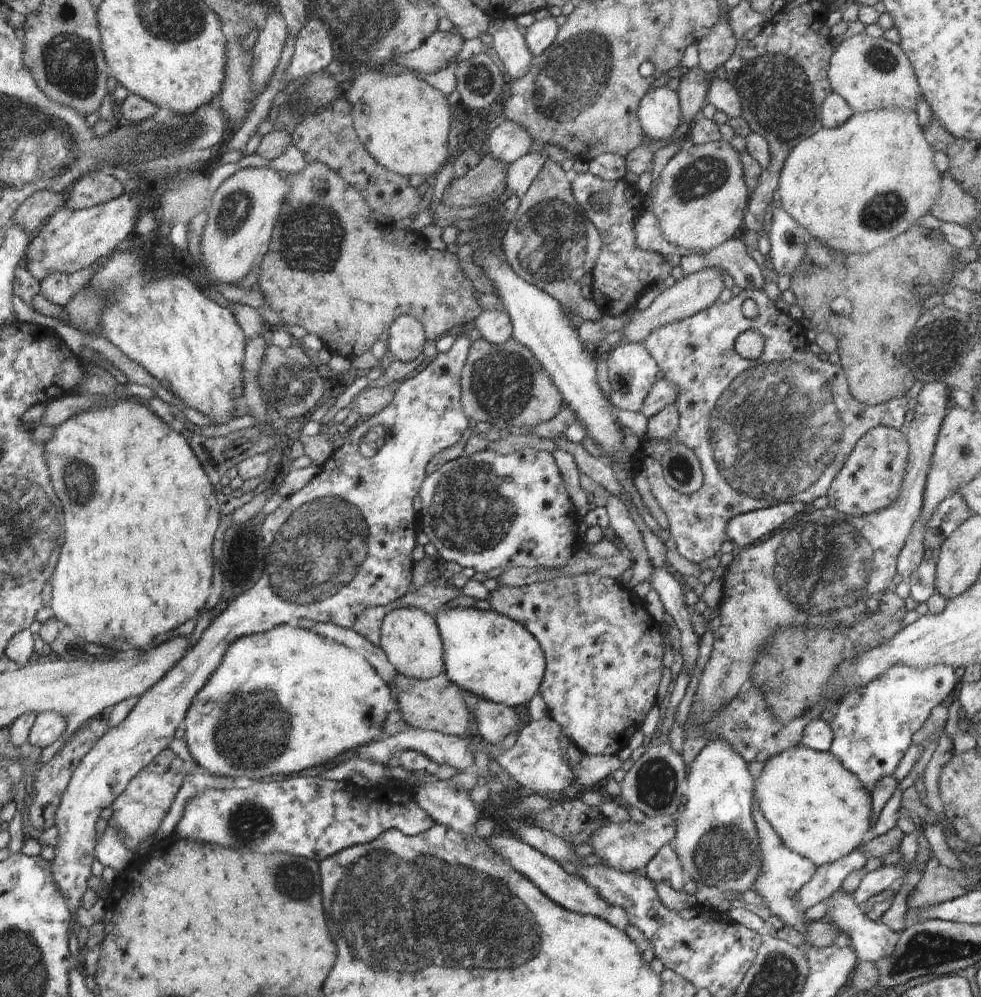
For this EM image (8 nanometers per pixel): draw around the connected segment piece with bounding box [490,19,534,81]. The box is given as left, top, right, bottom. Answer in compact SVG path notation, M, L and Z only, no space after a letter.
M507 19L504 24L492 29L493 49L502 60L508 81L526 76L534 55L530 52L525 36L518 32L515 19Z

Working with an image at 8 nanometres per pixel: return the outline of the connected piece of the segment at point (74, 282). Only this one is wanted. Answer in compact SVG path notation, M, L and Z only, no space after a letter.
M106 258L97 260L89 267L83 268L78 272L68 273L52 273L41 282L41 293L44 298L50 302L63 307L70 302L80 289L86 287L96 271L103 265Z

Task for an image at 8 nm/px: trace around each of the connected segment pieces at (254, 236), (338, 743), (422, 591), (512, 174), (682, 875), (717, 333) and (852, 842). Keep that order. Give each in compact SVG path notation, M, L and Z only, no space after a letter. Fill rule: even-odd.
M246 167L245 169L240 169L236 171L233 175L230 175L227 179L221 183L218 189L213 194L211 198L211 205L208 209L208 220L206 225L204 226L204 232L201 236L200 240L200 260L199 262L195 262L196 266L200 267L198 272L198 277L200 278L200 273L206 273L210 280L214 280L215 282L224 282L224 284L233 284L240 285L247 276L252 273L255 269L262 267L264 256L268 252L270 241L272 238L272 231L274 228L274 223L276 219L279 217L281 206L286 194L289 191L289 182L286 182L286 179L281 175L281 172L276 172L271 170L269 167Z
M288 623L276 625L263 633L236 639L224 653L220 666L212 673L210 680L195 696L183 721L186 726L184 730L186 730L186 742L192 763L210 775L226 776L226 778L234 778L235 782L248 784L268 778L268 776L276 776L276 774L285 774L286 777L290 774L298 774L306 768L329 763L344 751L354 751L372 741L382 739L385 736L383 724L388 713L396 708L391 688L378 676L376 669L359 652L336 641L328 640L310 629L298 627L295 623Z
M428 582L418 590L411 588L406 595L385 607L388 612L404 607L422 609L424 612L432 613L442 605L449 605L450 600L454 600L461 594L463 594L462 589L453 586L450 582L445 586Z
M530 151L507 166L506 184L519 198L528 190L547 161L544 151Z
M664 845L658 854L648 862L643 870L644 876L654 884L668 883L675 891L684 891L688 876L681 867L680 859L672 845Z
M753 288L742 289L728 302L718 299L692 316L656 329L643 342L664 372L663 377L679 388L675 404L679 412L679 431L672 443L642 438L641 447L632 456L631 472L646 472L650 492L668 519L670 544L682 558L700 565L714 556L722 543L729 540L727 524L735 516L780 503L799 502L811 507L816 498L827 496L832 481L865 432L878 425L904 431L909 400L900 397L877 405L856 400L842 367L822 361L810 351L807 329L804 320L792 319L776 307L764 290ZM747 298L754 300L759 310L758 316L752 319L742 313L742 303ZM744 331L758 331L765 339L760 358L745 359L736 352L735 340ZM676 444L692 449L701 462L703 483L696 492L676 492L663 477L662 455Z
M800 744L787 751L781 752L766 761L766 767L758 777L754 777L754 796L759 802L760 810L764 818L772 825L772 828L778 833L778 836L784 841L784 844L797 852L800 856L810 859L817 867L826 863L831 863L849 855L853 850L858 849L864 844L864 835L871 829L870 820L872 820L872 797L865 786L858 780L858 777L850 772L841 762L828 751L817 751Z

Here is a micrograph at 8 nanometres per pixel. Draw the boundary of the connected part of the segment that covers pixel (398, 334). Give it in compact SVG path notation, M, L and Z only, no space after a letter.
M400 315L388 330L387 348L389 359L410 362L423 353L427 338L424 327L410 315Z

